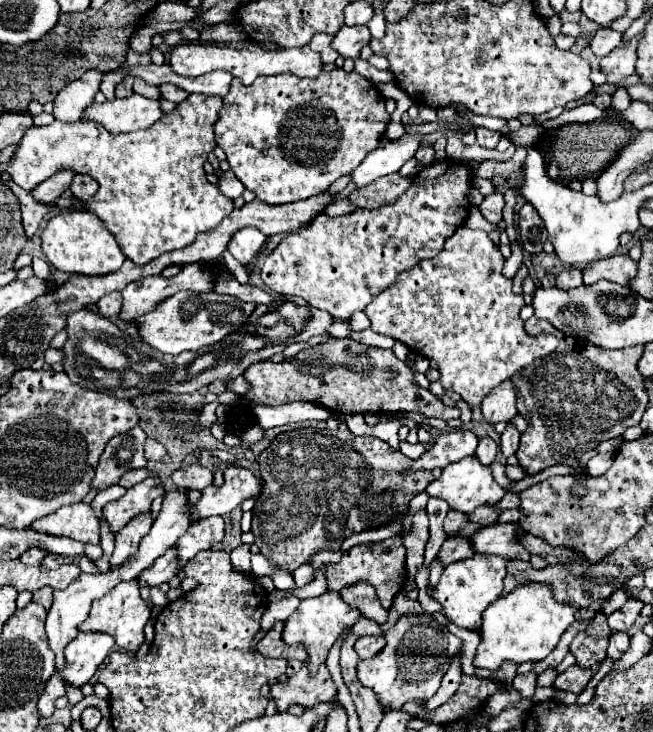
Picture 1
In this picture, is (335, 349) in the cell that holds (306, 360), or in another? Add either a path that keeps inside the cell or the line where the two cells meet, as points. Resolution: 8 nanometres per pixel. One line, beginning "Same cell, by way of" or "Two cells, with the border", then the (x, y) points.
Same cell, by way of (322, 362)

